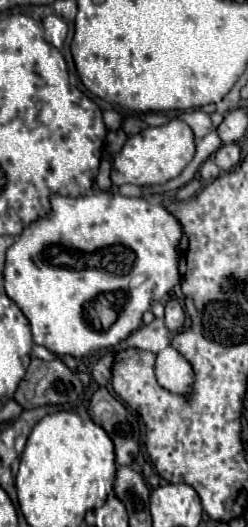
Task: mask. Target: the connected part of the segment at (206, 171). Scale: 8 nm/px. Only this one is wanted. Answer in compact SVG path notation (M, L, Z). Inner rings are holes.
M208 158L208 160L200 166L200 176L202 176L202 180L212 180L212 178L216 178L218 174L220 174L220 170L218 170L218 166L214 164L212 158Z

